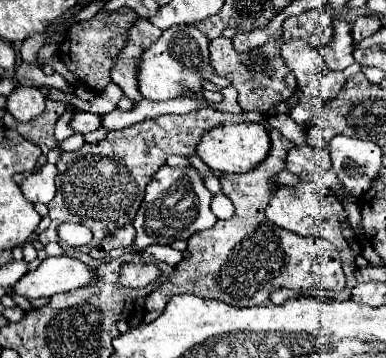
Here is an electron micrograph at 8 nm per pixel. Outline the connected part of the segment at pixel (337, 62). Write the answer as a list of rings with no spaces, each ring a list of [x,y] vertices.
[[[344,20],[334,22],[334,36],[332,40],[320,48],[320,54],[324,56],[330,70],[344,70],[354,64],[352,56],[352,34],[350,26]]]

